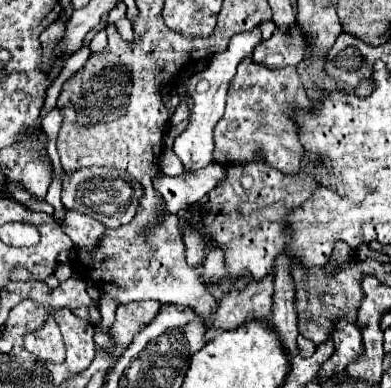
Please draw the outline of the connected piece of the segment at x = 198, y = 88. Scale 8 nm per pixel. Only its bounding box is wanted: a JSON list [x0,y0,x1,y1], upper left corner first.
[171,26,261,170]

